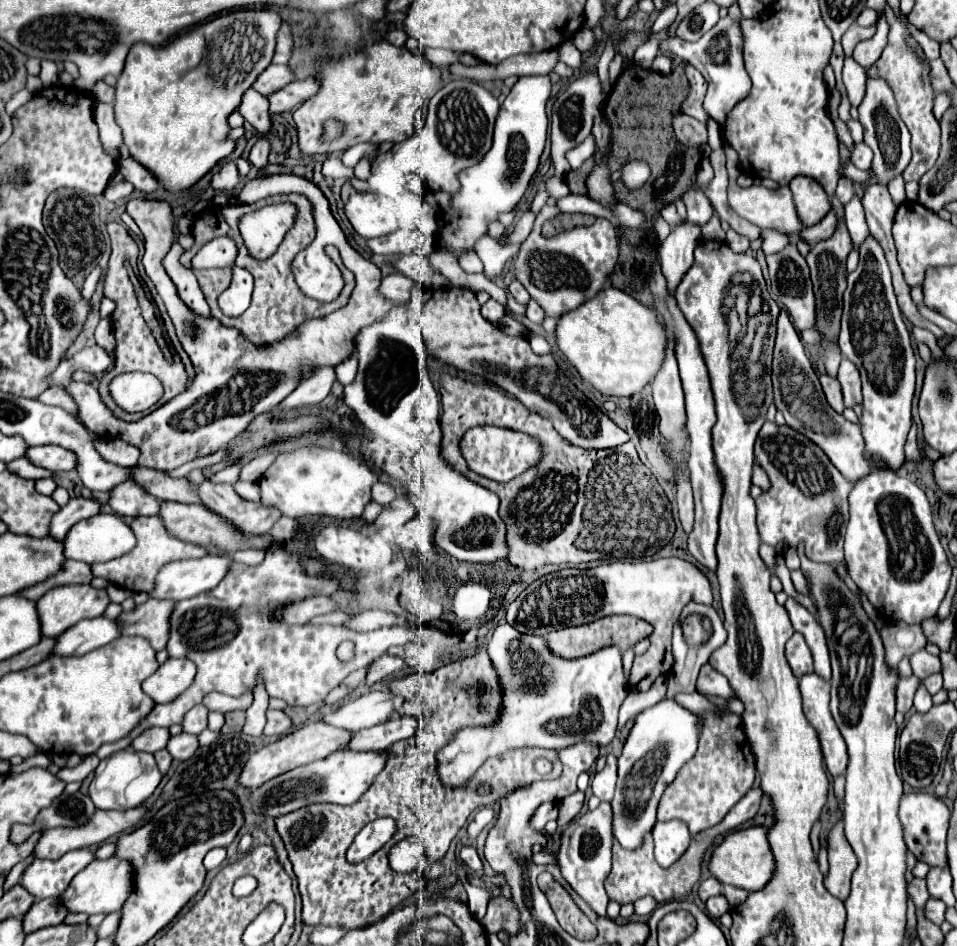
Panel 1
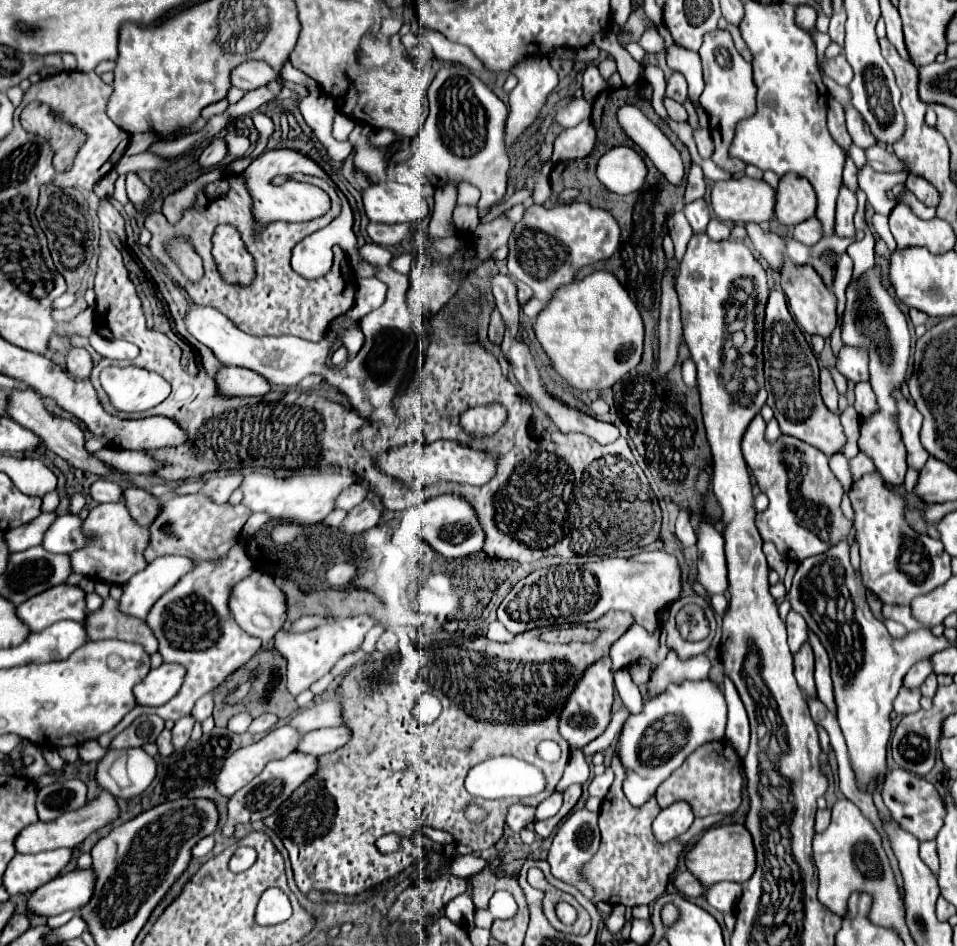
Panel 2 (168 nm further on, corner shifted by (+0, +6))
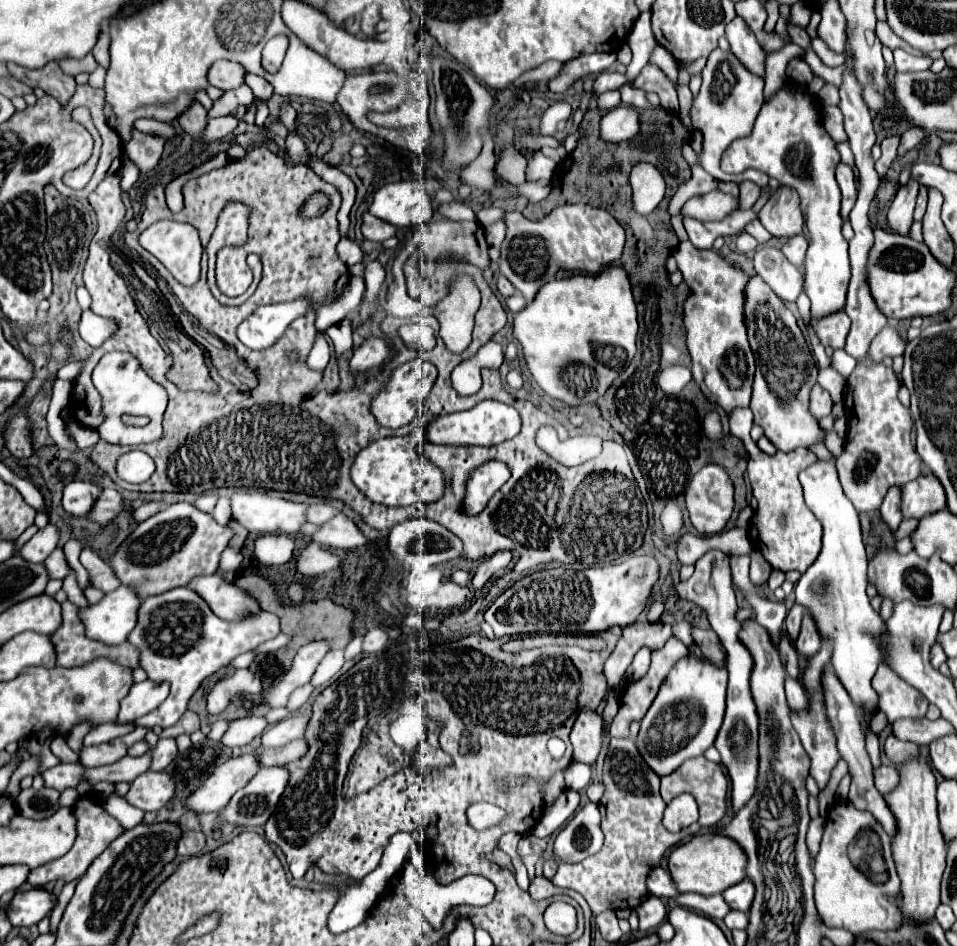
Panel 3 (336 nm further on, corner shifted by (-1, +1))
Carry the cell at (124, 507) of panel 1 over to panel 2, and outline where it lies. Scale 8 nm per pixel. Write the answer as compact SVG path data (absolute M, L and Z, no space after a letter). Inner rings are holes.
M98 478L90 486L88 492L100 504L106 504L106 502L124 502L124 488L118 486L116 482L110 482L110 480L104 480L104 478Z

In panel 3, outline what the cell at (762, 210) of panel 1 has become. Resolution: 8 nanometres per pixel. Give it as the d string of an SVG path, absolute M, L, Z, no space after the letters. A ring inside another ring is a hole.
M715 189L705 195L697 195L685 201L681 207L683 217L693 217L699 221L717 221L729 215L729 211L739 207L739 199Z

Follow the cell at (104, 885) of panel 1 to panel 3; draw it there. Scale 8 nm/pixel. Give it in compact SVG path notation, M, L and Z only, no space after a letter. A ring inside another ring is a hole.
M43 889L19 891L9 901L5 915L13 927L29 927L37 925L45 915L49 915L55 905L57 899L51 895L51 891Z

